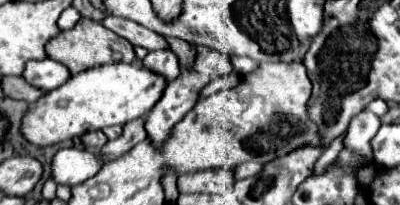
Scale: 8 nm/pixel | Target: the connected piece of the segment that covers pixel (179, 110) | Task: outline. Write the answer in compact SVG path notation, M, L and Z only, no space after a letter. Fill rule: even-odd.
M196 47L196 53L198 53L198 57L196 57L196 61L192 63L192 69L190 69L190 71L182 69L182 75L180 75L176 81L168 83L168 87L164 89L162 99L160 99L160 101L154 105L154 109L148 113L146 131L148 131L148 137L150 137L150 141L152 141L154 147L162 147L162 145L166 143L166 139L170 139L172 127L196 105L198 93L200 93L200 89L202 89L206 83L210 83L212 79L216 79L216 77L220 77L220 75L232 73L232 63L230 63L230 59L228 59L226 55L222 55L222 53L214 51L214 49L206 49L206 47Z

